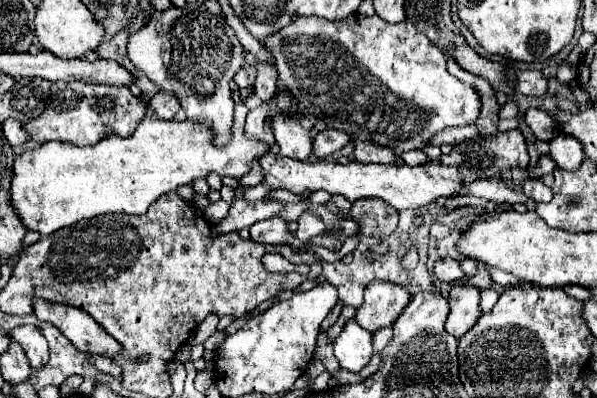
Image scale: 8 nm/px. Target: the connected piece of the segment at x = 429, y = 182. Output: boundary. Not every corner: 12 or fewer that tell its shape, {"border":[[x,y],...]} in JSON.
{"border":[[260,158],[262,200],[326,190],[398,210],[460,192],[456,166],[300,162]]}

